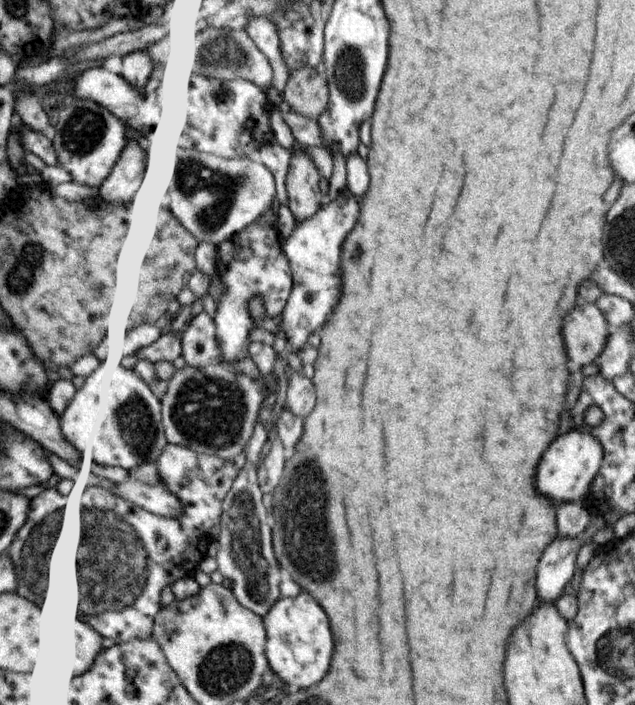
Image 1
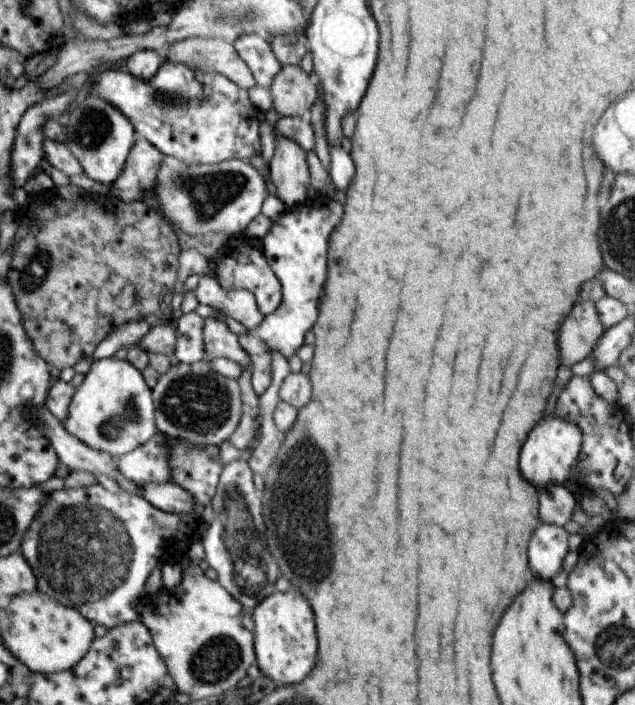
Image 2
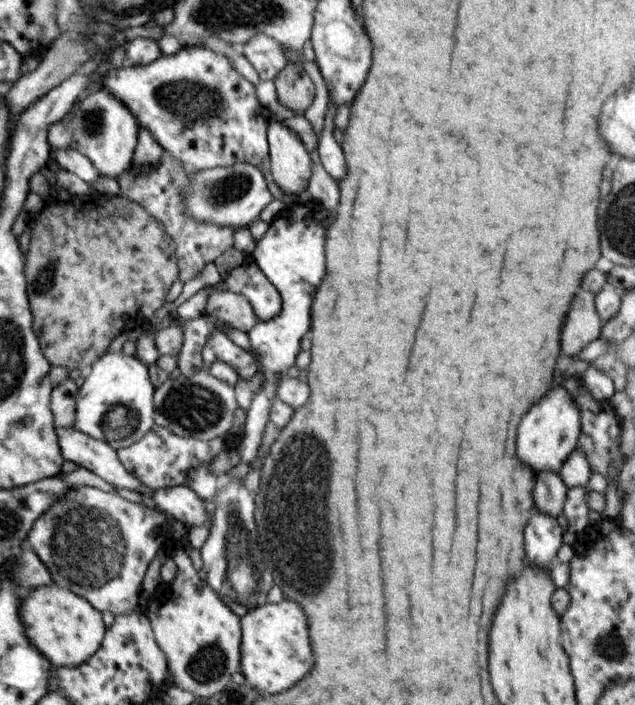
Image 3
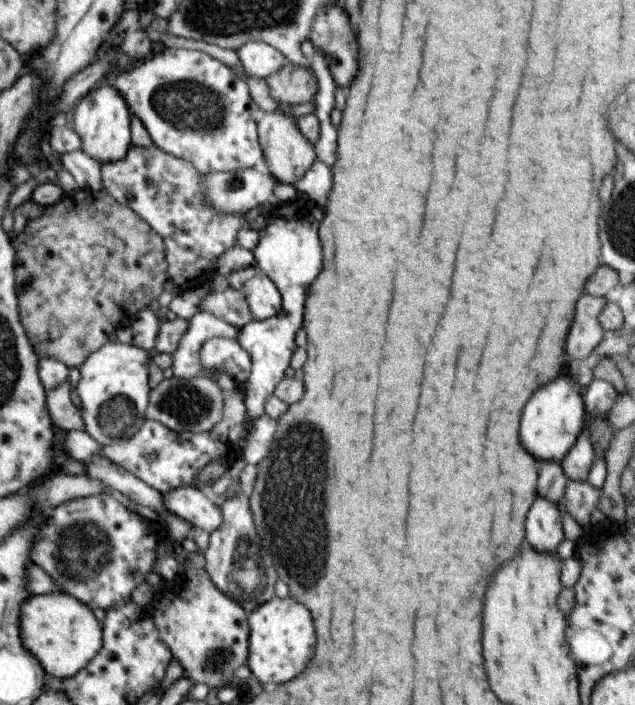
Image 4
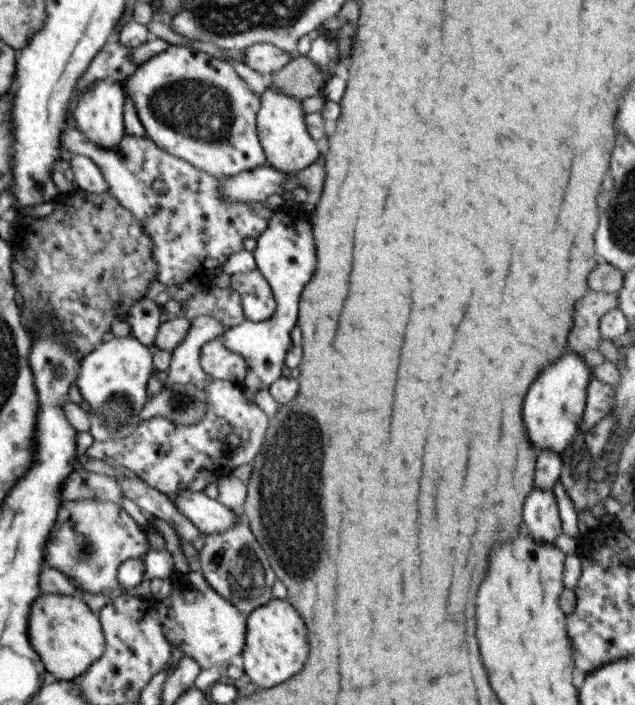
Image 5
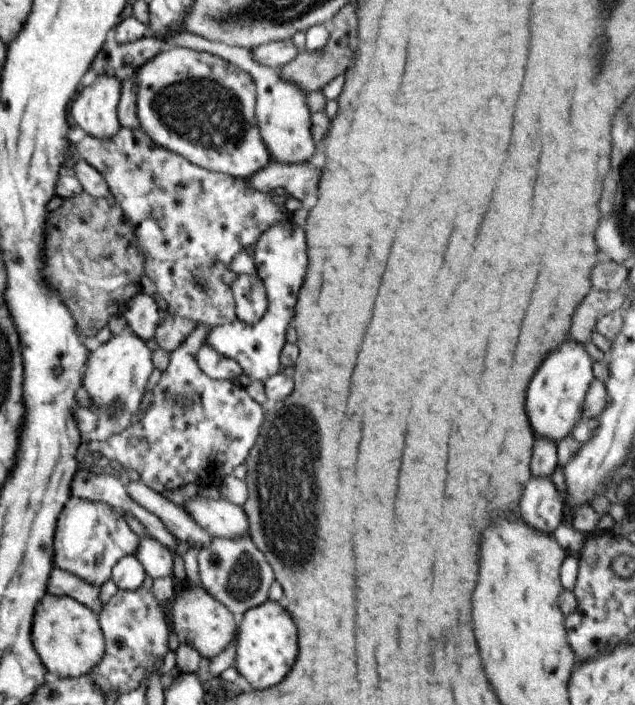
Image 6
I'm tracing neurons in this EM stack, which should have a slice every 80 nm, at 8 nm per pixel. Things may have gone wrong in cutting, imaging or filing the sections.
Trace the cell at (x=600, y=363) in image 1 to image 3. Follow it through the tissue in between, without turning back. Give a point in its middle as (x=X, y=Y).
(x=633, y=304)

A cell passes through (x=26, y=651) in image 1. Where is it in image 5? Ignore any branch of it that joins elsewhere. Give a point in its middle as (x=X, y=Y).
(x=69, y=637)

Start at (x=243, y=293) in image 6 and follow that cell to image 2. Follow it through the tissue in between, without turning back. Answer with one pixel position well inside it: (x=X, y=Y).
(x=241, y=266)

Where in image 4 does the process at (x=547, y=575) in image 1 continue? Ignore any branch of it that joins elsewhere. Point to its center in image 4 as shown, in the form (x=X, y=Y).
(x=544, y=529)

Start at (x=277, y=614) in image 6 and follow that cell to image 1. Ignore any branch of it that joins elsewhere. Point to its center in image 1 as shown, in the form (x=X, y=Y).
(x=300, y=643)

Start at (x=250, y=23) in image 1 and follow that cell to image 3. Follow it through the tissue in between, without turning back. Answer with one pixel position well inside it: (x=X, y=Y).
(x=268, y=57)

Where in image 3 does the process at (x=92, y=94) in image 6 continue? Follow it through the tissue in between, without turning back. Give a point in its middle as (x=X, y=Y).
(x=106, y=134)

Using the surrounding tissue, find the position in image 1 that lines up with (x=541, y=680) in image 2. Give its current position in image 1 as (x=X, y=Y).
(x=544, y=687)

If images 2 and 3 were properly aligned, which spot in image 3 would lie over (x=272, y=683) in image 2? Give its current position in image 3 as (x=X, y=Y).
(x=262, y=691)

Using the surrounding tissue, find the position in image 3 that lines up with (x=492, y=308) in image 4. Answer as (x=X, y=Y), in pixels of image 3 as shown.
(x=492, y=305)

